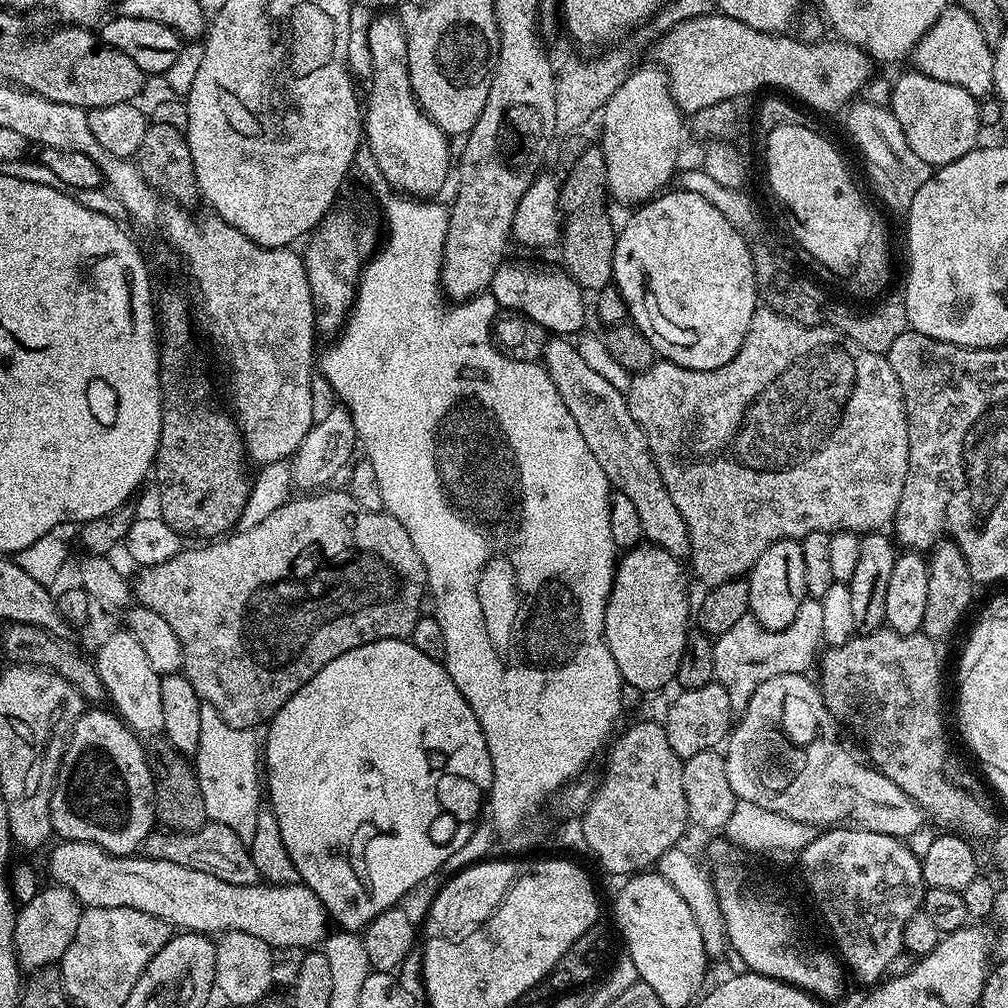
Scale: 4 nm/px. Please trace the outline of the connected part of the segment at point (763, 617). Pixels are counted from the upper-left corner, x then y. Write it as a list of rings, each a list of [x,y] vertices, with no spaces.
[[[779,540],[774,542],[754,562],[752,571],[747,573],[749,586],[748,611],[763,628],[782,630],[798,618],[798,610],[806,599],[806,566],[802,563],[802,546],[798,540]]]

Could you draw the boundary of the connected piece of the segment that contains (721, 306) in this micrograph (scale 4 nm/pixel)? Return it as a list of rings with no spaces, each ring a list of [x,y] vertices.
[[[679,190],[667,192],[665,191],[649,201],[641,203],[633,211],[637,212],[625,222],[624,228],[622,224],[614,246],[612,283],[616,285],[626,302],[631,323],[635,324],[636,329],[648,339],[653,353],[657,357],[669,360],[690,370],[714,370],[718,366],[726,366],[726,362],[730,362],[730,358],[734,358],[734,354],[738,354],[738,350],[746,338],[750,318],[756,313],[758,307],[754,266],[752,265],[752,249],[744,233],[739,228],[730,226],[730,222],[726,222],[726,218],[722,218],[722,213],[715,206],[710,206],[710,202],[706,202],[706,198],[702,198],[702,194],[690,194]]]

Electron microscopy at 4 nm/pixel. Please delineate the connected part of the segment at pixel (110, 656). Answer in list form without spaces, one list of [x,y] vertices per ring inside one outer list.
[[[121,630],[104,640],[104,645],[94,655],[94,663],[104,683],[107,699],[120,718],[137,734],[160,734],[162,726],[161,675],[156,673],[146,651],[139,645],[138,638],[128,630]]]

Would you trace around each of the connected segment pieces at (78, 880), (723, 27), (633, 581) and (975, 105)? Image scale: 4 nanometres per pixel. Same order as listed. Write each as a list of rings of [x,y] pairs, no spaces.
[[[61,839],[59,843],[48,860],[48,868],[56,879],[53,881],[59,887],[69,888],[81,905],[142,910],[189,932],[246,932],[262,938],[274,950],[308,950],[329,935],[330,917],[324,903],[302,882],[238,886],[234,882],[222,882],[214,874],[178,866],[178,862],[152,860],[147,854],[115,856],[90,842]]]
[[[723,14],[683,20],[667,29],[663,35],[664,37],[656,44],[655,63],[664,69],[664,75],[668,77],[668,89],[671,90],[674,102],[684,114],[688,112],[699,114],[704,109],[714,106],[714,102],[739,101],[739,96],[748,96],[751,92],[758,91],[759,88],[779,90],[795,98],[801,105],[809,104],[809,106],[804,105],[809,109],[817,108],[820,112],[836,112],[840,107],[843,109],[853,99],[851,96],[855,92],[863,93],[865,85],[874,76],[872,57],[846,40],[823,38],[816,44],[807,44],[792,34],[754,30],[746,26],[746,22],[738,22]]]
[[[647,542],[627,549],[617,559],[610,598],[606,602],[604,644],[614,656],[614,662],[618,662],[623,683],[629,689],[632,687],[640,692],[656,692],[668,683],[671,685],[676,679],[678,662],[682,658],[682,646],[686,646],[690,631],[688,588],[684,585],[684,572],[680,569],[680,564],[681,561],[677,557],[662,550],[657,544]]]
[[[909,70],[895,77],[892,85],[890,110],[910,142],[910,150],[922,158],[922,162],[933,166],[949,164],[971,148],[977,147],[976,140],[982,133],[980,105],[977,97],[966,94],[962,86],[950,86],[950,82],[938,82],[926,74]]]

